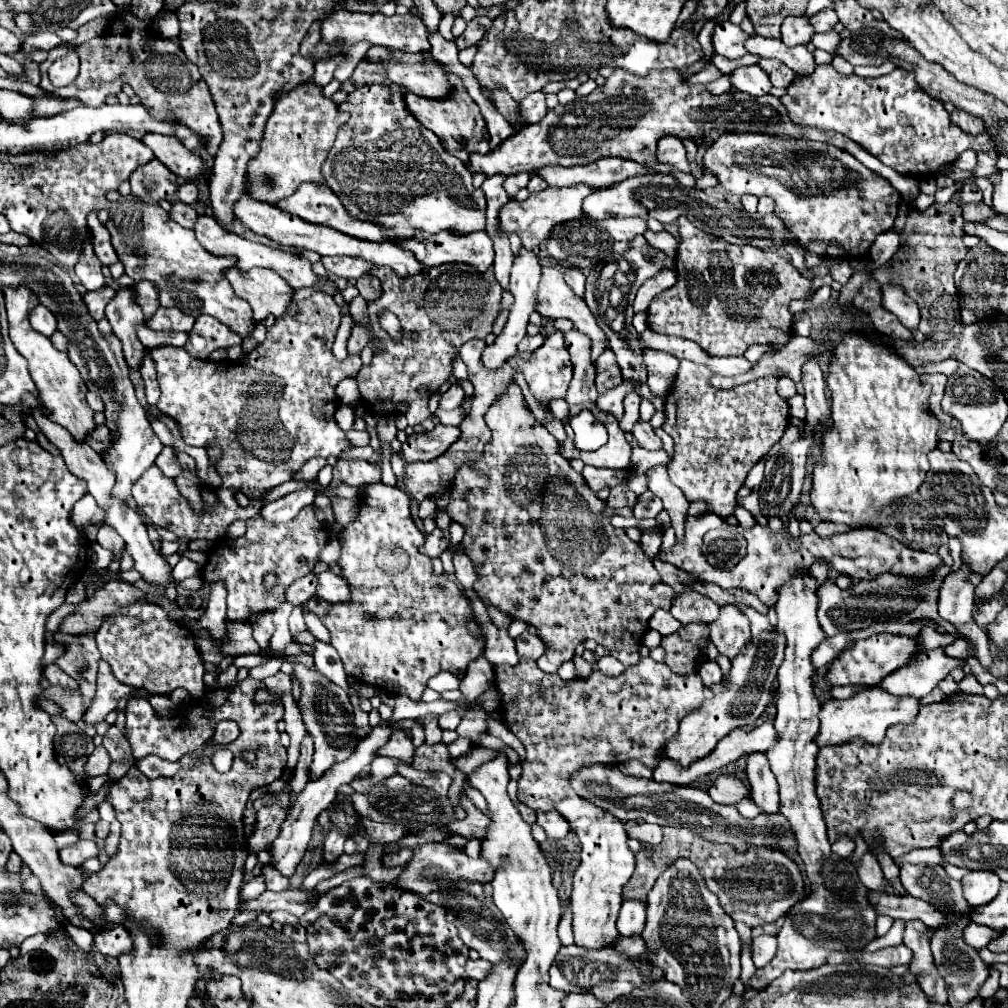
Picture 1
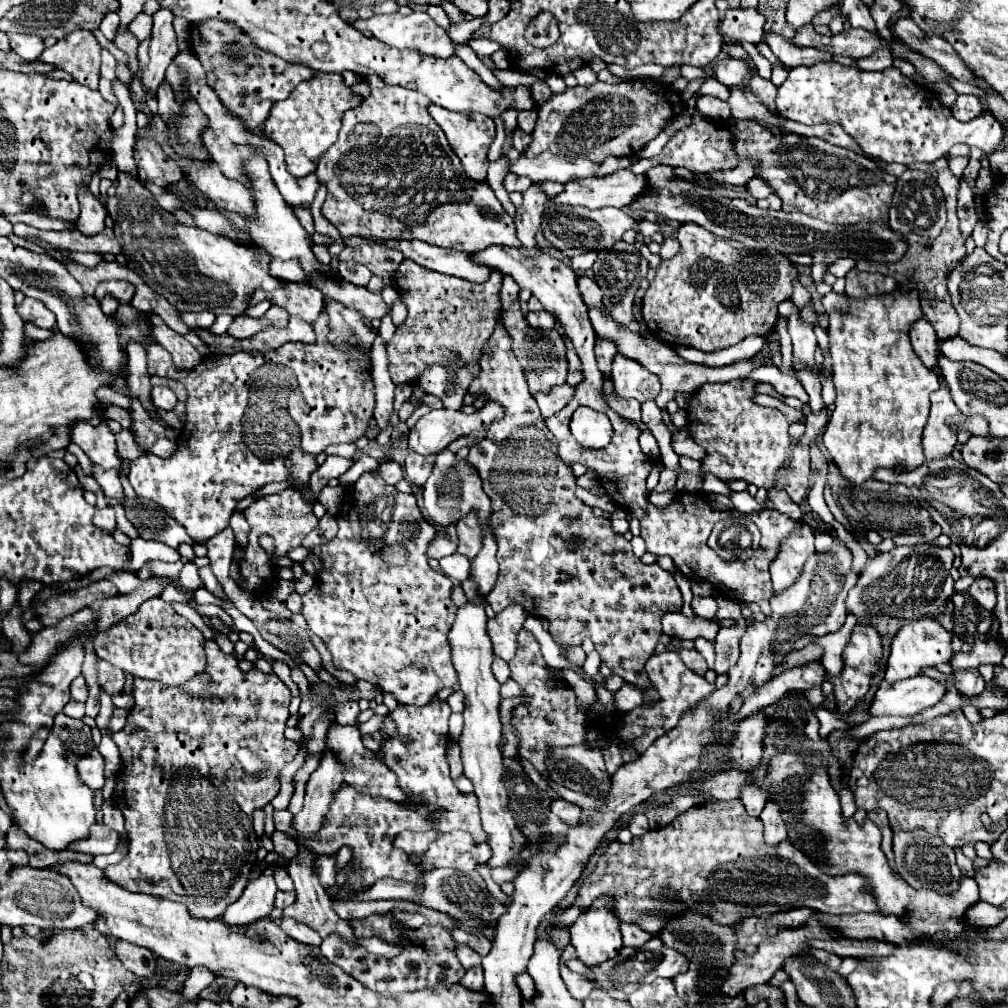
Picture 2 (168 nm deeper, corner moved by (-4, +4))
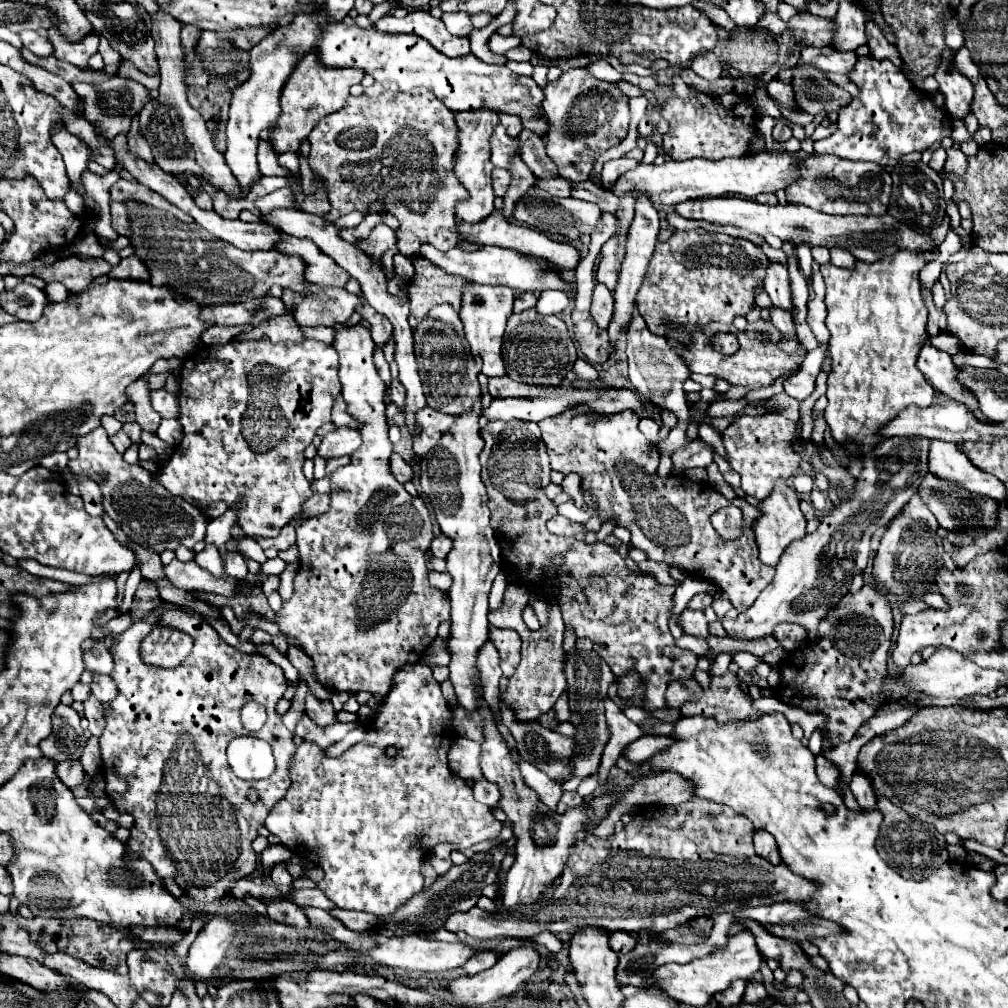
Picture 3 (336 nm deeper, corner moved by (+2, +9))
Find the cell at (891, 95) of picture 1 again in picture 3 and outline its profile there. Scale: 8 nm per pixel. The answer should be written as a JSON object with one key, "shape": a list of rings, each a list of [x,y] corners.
{"shape":[[[872,56],[858,58],[856,68],[848,76],[860,88],[860,96],[852,98],[852,102],[838,112],[838,130],[832,136],[817,141],[814,152],[834,154],[846,160],[876,162],[878,166],[896,166],[904,154],[924,152],[936,140],[942,140],[950,134],[950,116],[946,114],[946,110],[938,108],[928,92],[914,88],[912,82],[902,74],[902,70],[896,68],[890,60],[876,60]]]}

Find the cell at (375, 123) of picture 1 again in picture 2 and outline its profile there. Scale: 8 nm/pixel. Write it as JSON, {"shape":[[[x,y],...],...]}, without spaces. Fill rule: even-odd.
{"shape":[[[366,79],[366,83],[370,87],[370,95],[362,99],[360,107],[346,111],[338,141],[322,155],[318,163],[320,181],[324,181],[328,189],[322,215],[338,227],[340,235],[408,239],[408,241],[420,239],[436,247],[470,251],[470,253],[482,251],[488,245],[518,247],[520,243],[518,237],[514,235],[514,221],[512,217],[508,217],[508,213],[496,199],[492,187],[488,183],[472,183],[472,179],[466,179],[466,175],[462,175],[462,165],[458,155],[454,155],[444,131],[428,115],[426,105],[430,101],[426,99],[426,95],[404,87],[396,89],[388,83],[382,83],[382,79]],[[356,113],[380,113],[380,115],[374,117],[374,121],[360,121],[362,117],[358,117]],[[438,153],[446,155],[446,161],[438,161]],[[366,191],[374,191],[376,199],[378,195],[382,195],[386,203],[382,201],[380,207],[368,209],[366,203],[374,203],[374,199],[370,199]],[[358,199],[362,199],[362,203],[358,203]],[[422,205],[428,205],[428,211],[424,211]]]}

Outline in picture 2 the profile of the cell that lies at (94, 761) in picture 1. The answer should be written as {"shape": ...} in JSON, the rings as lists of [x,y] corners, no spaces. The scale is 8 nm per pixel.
{"shape":[[[94,749],[92,753],[88,753],[86,757],[82,757],[80,761],[78,761],[78,773],[80,773],[80,777],[82,777],[82,781],[92,789],[92,791],[96,791],[96,789],[102,789],[102,785],[104,785],[104,781],[106,781],[106,777],[104,777],[104,757],[100,755],[100,751],[98,749]]]}

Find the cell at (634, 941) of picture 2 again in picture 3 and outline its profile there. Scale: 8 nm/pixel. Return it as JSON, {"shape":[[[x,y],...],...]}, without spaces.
{"shape":[[[616,930],[616,932],[612,932],[612,934],[610,934],[610,948],[612,948],[618,956],[628,954],[634,946],[636,946],[636,942],[634,942],[626,932]]]}

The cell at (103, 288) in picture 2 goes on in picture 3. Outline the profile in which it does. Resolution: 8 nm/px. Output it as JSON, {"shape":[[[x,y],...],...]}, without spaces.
{"shape":[[[131,255],[127,258],[122,258],[118,266],[114,266],[108,274],[110,278],[118,278],[118,280],[150,280],[148,276],[148,268],[146,264],[136,255]]]}

